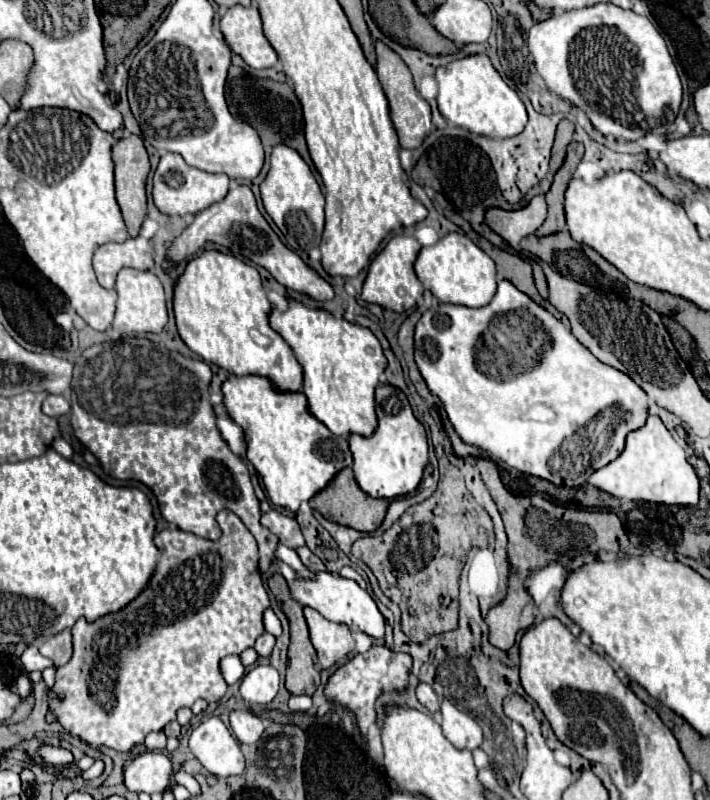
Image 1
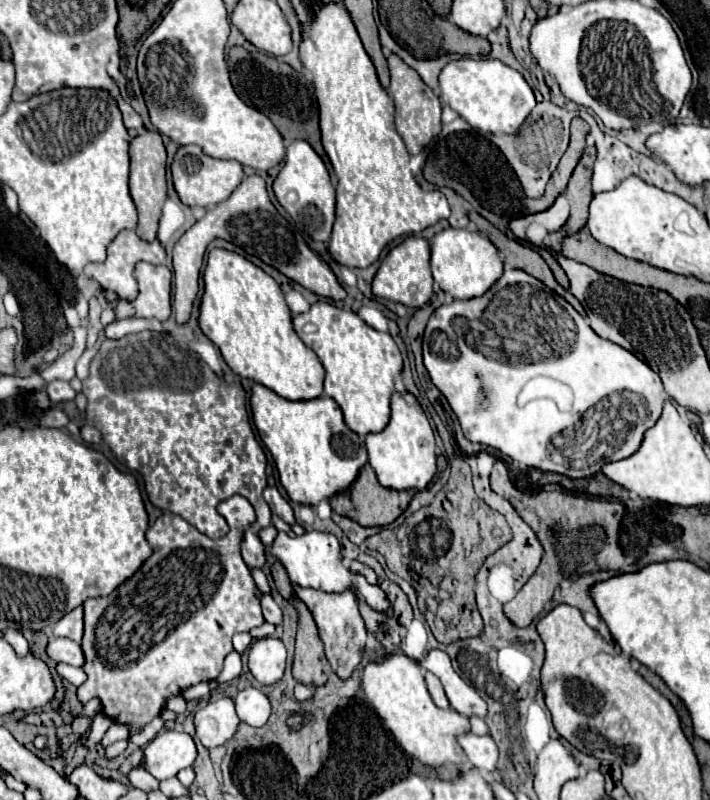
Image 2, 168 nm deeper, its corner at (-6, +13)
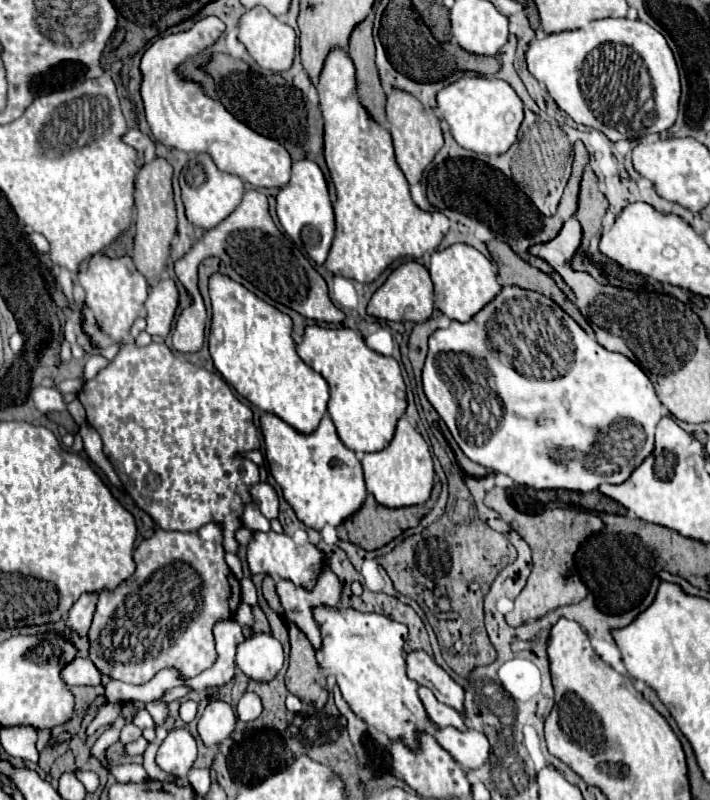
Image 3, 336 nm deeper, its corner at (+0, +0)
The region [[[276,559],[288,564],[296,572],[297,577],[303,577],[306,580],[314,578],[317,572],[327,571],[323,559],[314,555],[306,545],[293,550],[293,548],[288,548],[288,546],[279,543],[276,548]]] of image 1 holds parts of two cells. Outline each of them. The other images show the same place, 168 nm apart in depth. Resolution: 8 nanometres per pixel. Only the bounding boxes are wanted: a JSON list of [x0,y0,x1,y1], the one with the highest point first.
[[276,543,315,580],[296,545,327,572]]

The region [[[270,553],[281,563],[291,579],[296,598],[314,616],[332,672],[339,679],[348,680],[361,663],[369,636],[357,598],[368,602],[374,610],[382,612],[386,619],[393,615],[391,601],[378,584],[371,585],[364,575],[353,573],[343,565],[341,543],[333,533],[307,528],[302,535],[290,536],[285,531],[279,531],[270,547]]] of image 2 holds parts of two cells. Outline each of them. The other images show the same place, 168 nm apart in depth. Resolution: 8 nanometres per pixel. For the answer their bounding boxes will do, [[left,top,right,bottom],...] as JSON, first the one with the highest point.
[[270,528,393,619],[293,584,368,680]]

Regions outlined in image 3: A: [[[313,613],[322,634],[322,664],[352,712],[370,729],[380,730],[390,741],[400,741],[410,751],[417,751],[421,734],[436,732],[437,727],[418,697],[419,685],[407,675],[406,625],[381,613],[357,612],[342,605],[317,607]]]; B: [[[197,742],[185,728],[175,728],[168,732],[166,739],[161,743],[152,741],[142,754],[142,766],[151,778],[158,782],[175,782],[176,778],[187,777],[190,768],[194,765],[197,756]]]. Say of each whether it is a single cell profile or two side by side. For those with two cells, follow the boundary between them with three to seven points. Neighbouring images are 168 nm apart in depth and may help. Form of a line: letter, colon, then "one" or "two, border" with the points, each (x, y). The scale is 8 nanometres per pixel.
A: one
B: two, border (159, 743), (154, 757), (155, 763), (161, 769), (176, 777)

